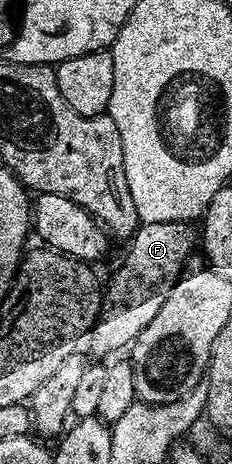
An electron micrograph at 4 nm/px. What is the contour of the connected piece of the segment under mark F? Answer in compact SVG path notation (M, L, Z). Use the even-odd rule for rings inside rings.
M179 220L178 222L150 222L149 224L141 224L136 229L136 233L131 236L130 243L127 245L127 247L129 246L128 253L125 254L120 269L113 274L108 288L106 284L103 289L100 314L97 316L90 333L93 352L91 355L93 357L95 357L94 355L109 355L108 357L111 357L116 354L111 354L111 352L116 352L119 348L127 349L132 341L138 338L138 334L142 334L142 330L146 330L146 326L150 326L154 314L158 314L158 310L162 310L162 302L166 302L166 294L170 294L170 290L176 285L176 280L193 255L192 247L195 244L197 247L198 232L197 229L195 232L192 227L191 223Z

